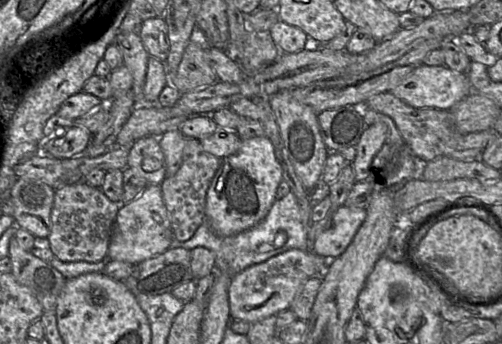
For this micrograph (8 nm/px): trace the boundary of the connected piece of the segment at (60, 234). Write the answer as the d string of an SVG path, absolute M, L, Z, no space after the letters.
M81 181L56 189L51 210L49 240L54 256L63 262L96 263L108 253L112 226L120 205L110 201L100 188Z

